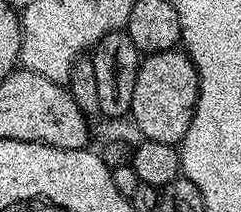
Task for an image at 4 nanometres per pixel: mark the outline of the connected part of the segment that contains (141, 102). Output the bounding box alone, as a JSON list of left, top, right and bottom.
[131,48,197,146]

